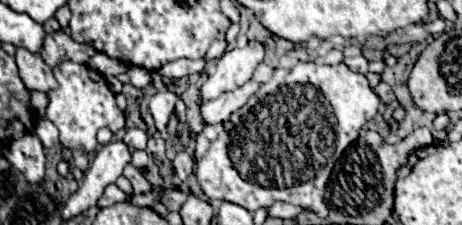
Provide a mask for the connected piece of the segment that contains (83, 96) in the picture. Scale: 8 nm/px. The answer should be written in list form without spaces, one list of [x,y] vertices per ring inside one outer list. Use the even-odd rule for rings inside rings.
[[[64,60],[54,68],[54,76],[60,86],[56,90],[48,92],[50,104],[46,108],[46,118],[58,126],[62,146],[66,146],[70,150],[82,148],[84,152],[92,152],[98,146],[96,132],[100,128],[110,128],[114,134],[124,130],[126,112],[122,112],[116,106],[114,94],[110,92],[104,76],[100,72],[92,70],[88,64],[76,64],[76,62]]]

